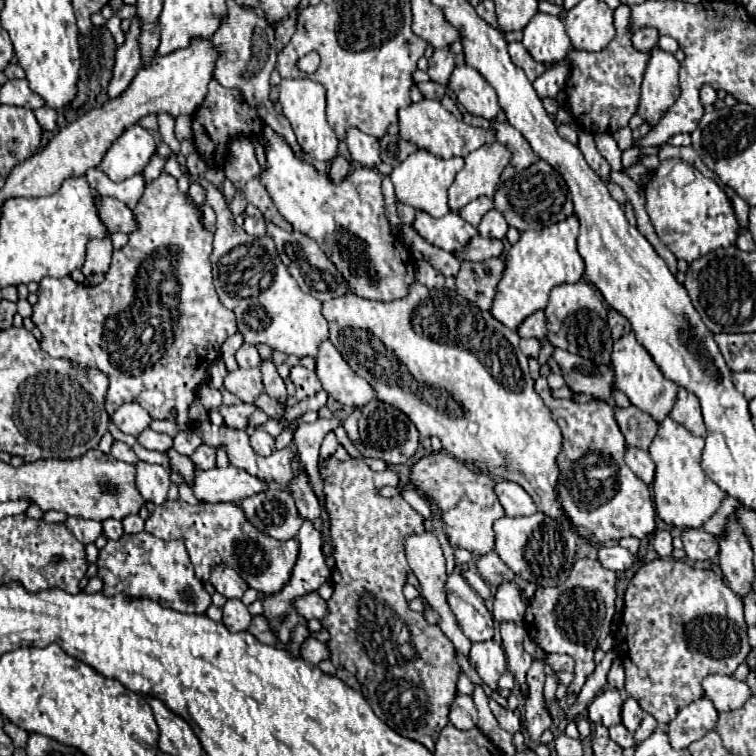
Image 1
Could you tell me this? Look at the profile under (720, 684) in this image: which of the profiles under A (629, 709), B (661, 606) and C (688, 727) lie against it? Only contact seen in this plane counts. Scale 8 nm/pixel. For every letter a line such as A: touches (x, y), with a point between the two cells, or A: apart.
A: apart
B: touches (711, 674)
C: touches (712, 703)

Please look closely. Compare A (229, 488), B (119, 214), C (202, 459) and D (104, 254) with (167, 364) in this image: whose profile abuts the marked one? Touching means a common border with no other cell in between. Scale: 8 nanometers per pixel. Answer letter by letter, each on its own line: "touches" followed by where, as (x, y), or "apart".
A: apart
B: touches (136, 222)
C: apart
D: touches (110, 262)

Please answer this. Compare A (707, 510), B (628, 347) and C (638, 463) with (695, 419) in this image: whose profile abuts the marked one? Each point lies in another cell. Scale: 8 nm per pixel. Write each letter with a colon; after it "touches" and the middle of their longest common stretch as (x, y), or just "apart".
A: touches (686, 427)
B: touches (674, 401)
C: apart

